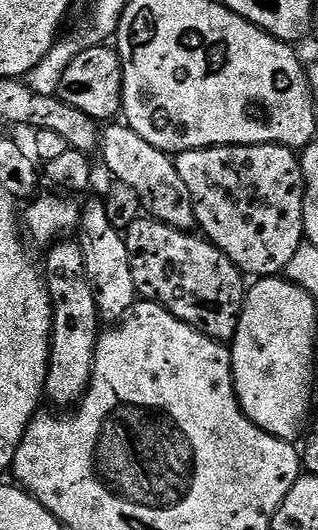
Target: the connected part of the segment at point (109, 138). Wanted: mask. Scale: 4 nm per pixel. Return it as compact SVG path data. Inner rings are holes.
M110 123L101 130L101 153L102 161L111 173L109 176L132 187L141 208L155 221L187 231L195 228L194 204L188 195L188 187L184 187L184 179L180 179L180 171L171 154L152 147L148 139L140 139L140 135L136 135L136 131L132 131L125 123Z

